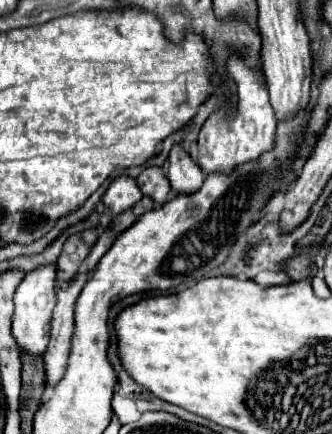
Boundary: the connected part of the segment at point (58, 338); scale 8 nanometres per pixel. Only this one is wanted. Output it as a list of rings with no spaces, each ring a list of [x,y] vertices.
[[[78,273],[76,281],[68,281],[64,289],[58,289],[58,303],[52,315],[52,337],[44,353],[46,363],[46,391],[50,393],[56,383],[64,377],[68,365],[68,353],[72,347],[72,329],[74,329],[74,303],[88,281],[90,273]]]

